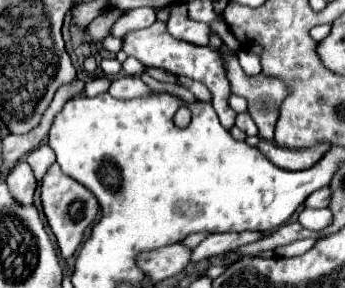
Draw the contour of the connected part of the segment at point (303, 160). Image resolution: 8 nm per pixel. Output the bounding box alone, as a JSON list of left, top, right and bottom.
[259,140,329,170]

